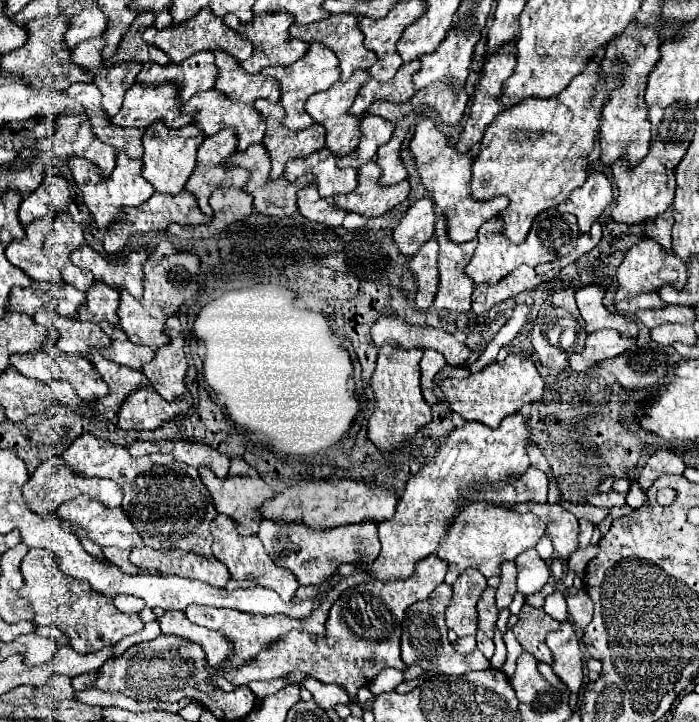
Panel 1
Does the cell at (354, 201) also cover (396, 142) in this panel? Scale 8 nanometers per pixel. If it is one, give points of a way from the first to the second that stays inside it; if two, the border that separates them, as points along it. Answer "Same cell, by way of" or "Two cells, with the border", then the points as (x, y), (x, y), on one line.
Two cells, with the border (375, 160), (382, 170), (380, 181), (383, 184), (397, 185), (400, 181), (406, 180)

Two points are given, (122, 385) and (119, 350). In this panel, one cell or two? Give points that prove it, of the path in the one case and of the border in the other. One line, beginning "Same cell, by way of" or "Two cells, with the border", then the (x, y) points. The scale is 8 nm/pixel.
Two cells, with the border (98, 349), (100, 355), (108, 361), (113, 361), (130, 369), (142, 370)

